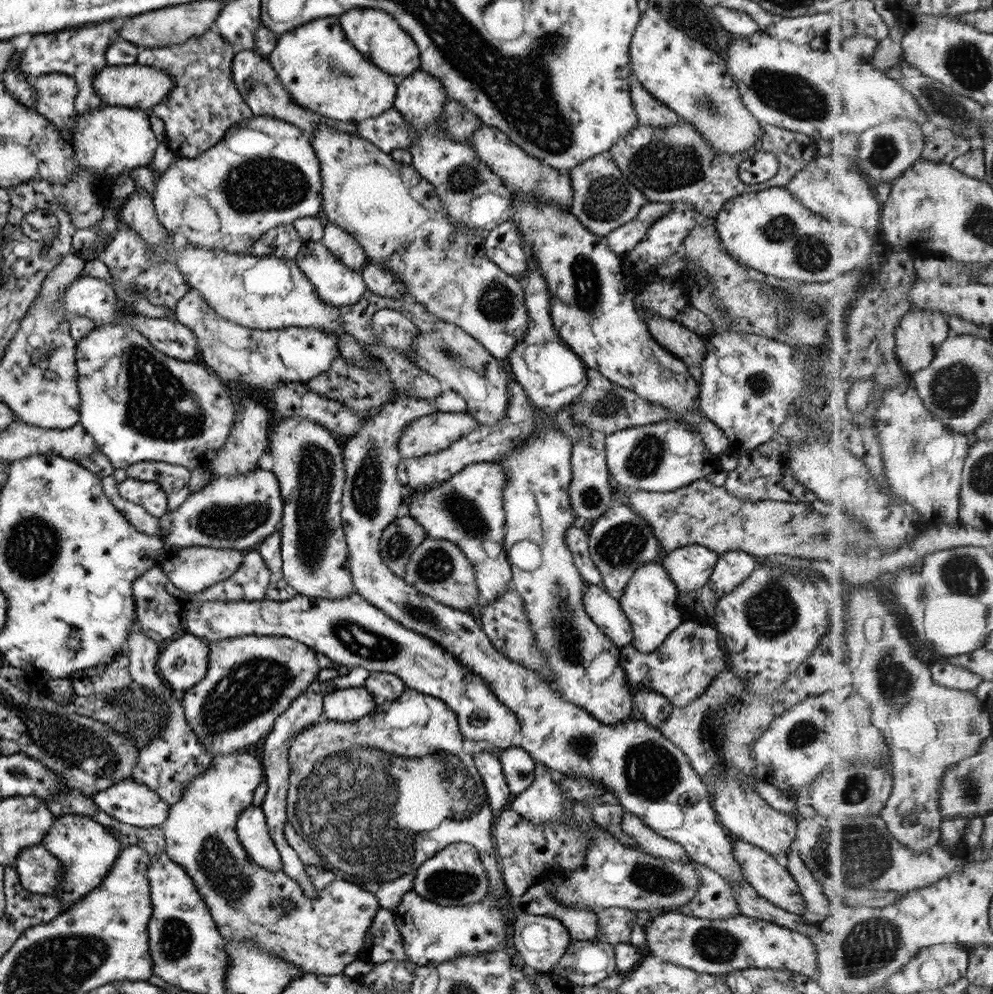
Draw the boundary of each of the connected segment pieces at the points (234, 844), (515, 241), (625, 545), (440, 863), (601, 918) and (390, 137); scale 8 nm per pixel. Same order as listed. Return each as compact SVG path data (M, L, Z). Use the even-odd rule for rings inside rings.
M236 751L212 756L211 765L205 768L205 772L192 778L180 794L180 799L168 808L167 816L159 826L163 834L163 851L169 860L174 860L190 876L223 940L253 940L270 954L297 966L301 973L340 974L347 964L358 958L367 927L380 906L378 900L370 892L341 879L333 880L321 889L319 898L307 898L299 885L282 870L267 872L247 856L237 841L235 824L238 814L254 802L254 790L262 781L260 761L251 754ZM284 898L292 902L292 907L286 913L280 905Z
M503 222L493 228L483 242L485 257L507 275L521 282L526 272L525 248L517 225Z
M621 504L598 516L591 526L590 534L586 540L587 550L591 562L600 574L602 588L606 592L619 592L627 584L632 572L653 558L656 558L660 546L653 536L646 520L642 519L634 510L626 504Z
M447 844L417 868L412 880L412 891L435 904L463 906L484 898L490 887L478 852L471 844Z
M619 907L598 909L598 933L595 939L607 944L627 943L636 911Z
M393 108L373 118L356 123L354 135L375 145L381 152L389 153L393 148L406 149L416 130L410 128Z

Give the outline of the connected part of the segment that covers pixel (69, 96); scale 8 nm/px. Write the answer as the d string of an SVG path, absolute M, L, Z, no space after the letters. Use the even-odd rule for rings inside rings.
M49 73L33 78L36 90L34 108L60 132L72 134L76 80L61 73Z

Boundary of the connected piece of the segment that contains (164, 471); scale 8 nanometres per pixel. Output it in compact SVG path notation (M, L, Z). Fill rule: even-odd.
M143 460L130 464L124 471L126 478L158 484L168 497L167 510L175 510L190 494L190 469L187 467Z

